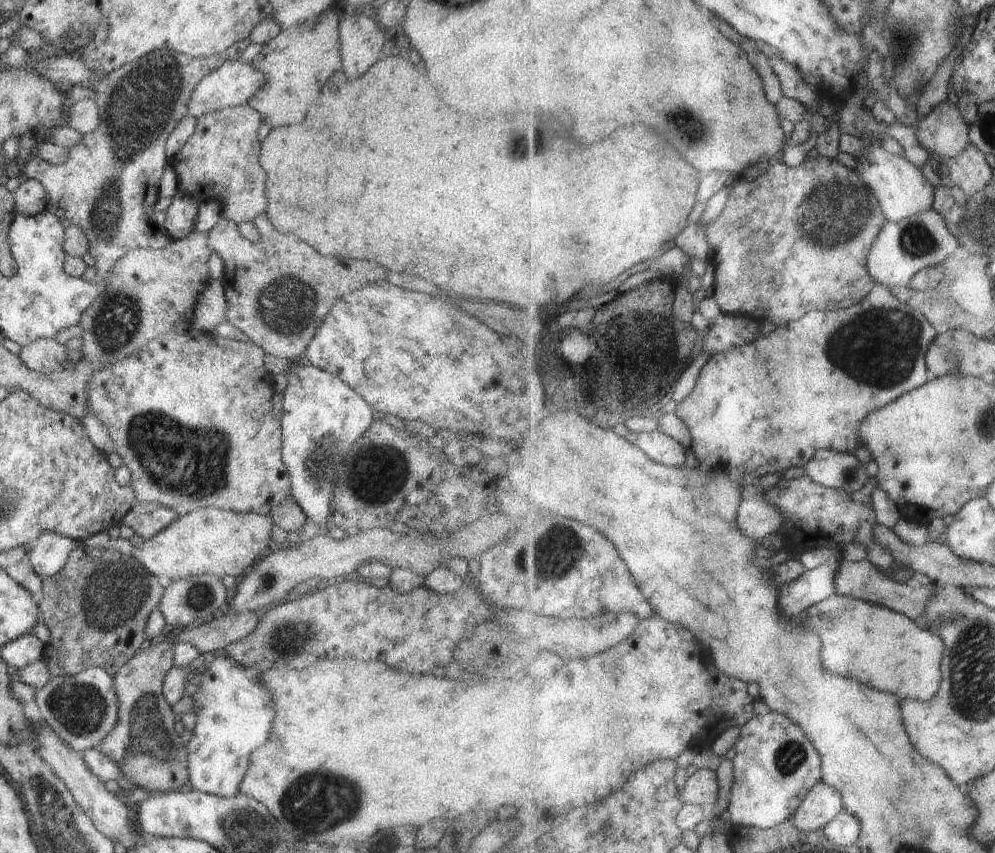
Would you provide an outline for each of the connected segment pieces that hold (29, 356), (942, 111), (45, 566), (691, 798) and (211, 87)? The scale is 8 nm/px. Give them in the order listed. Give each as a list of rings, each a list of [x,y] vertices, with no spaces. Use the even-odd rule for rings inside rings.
[[[37,339],[24,346],[18,356],[30,370],[47,374],[68,366],[66,349],[55,339]]]
[[[944,101],[920,124],[918,138],[934,155],[958,159],[971,146],[972,120],[967,119],[958,103]]]
[[[44,532],[30,546],[30,566],[41,579],[56,576],[64,569],[70,554],[81,545],[82,542],[66,536]]]
[[[700,769],[687,780],[682,798],[685,803],[706,806],[716,804],[720,794],[720,782],[716,769]]]
[[[239,59],[226,60],[218,70],[208,74],[192,92],[191,100],[187,105],[188,112],[196,118],[204,114],[212,114],[218,110],[234,106],[246,106],[249,99],[264,85],[266,78],[260,74],[256,68],[252,68],[250,63],[242,62]]]

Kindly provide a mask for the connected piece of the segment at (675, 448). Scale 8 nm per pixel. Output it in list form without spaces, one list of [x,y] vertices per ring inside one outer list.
[[[652,432],[652,434],[630,434],[630,442],[642,446],[650,458],[664,462],[666,466],[684,466],[688,460],[686,448],[674,440],[672,436],[664,434],[664,432]]]

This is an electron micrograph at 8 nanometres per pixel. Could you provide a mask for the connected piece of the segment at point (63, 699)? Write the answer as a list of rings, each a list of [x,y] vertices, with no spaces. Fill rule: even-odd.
[[[90,667],[76,675],[52,676],[43,688],[35,690],[34,700],[40,709],[41,721],[48,724],[72,751],[99,749],[100,742],[117,724],[118,698],[113,678],[100,667]]]

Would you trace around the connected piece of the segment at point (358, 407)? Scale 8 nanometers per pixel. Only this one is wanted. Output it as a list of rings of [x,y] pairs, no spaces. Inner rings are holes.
[[[292,363],[288,386],[283,392],[281,427],[281,458],[288,468],[290,492],[304,515],[320,531],[330,523],[330,511],[336,476],[342,460],[372,424],[372,410],[368,404],[340,378],[312,364],[299,366]]]

